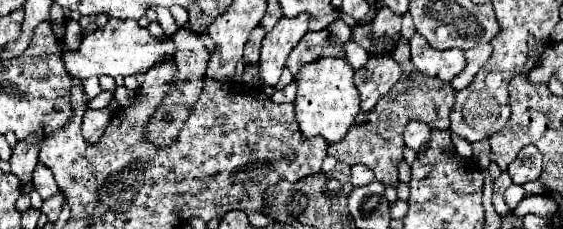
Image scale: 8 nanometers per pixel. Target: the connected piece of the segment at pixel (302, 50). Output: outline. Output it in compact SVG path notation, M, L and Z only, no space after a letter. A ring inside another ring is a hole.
M334 20L324 30L308 32L290 52L286 66L292 70L292 74L296 74L302 64L308 64L312 60L320 60L328 56L346 58L344 44L348 44L350 36L352 36L352 30L344 20Z

